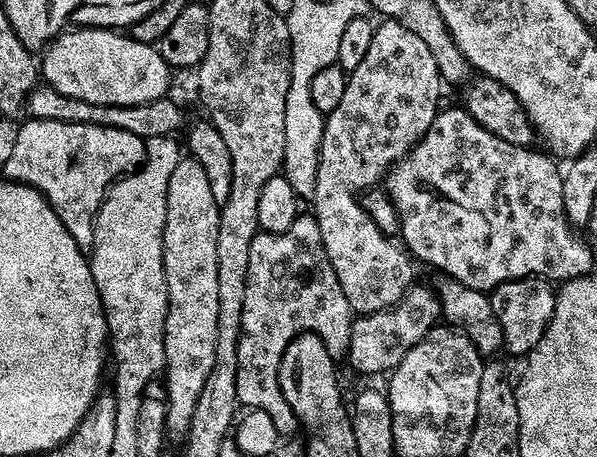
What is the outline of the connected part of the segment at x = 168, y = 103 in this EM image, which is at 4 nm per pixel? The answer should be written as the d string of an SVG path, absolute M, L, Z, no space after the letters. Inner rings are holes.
M44 83L34 90L28 99L26 113L34 121L53 121L54 123L78 123L79 125L93 125L94 127L110 127L118 131L130 131L130 135L138 135L142 140L162 139L179 134L179 129L185 128L184 113L172 102L172 99L155 101L154 103L142 103L134 107L118 107L117 105L95 105L94 103L82 103L82 99L70 99L70 95L62 95L53 85Z

